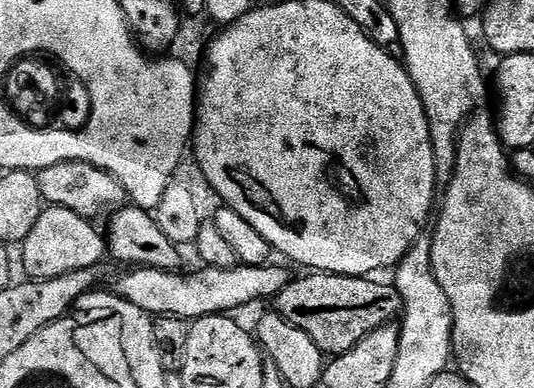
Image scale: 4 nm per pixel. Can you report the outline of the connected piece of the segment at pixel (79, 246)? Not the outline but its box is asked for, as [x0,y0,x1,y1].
[22,206,106,279]

